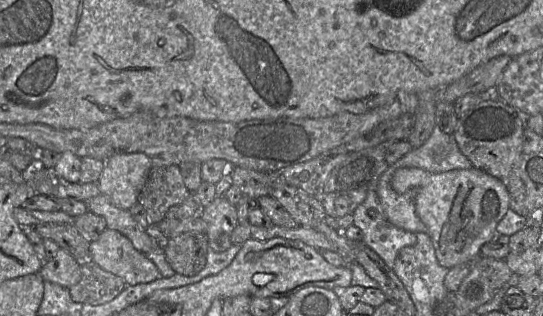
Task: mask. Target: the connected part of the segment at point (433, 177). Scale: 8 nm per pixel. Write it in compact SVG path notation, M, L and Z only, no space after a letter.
M474 167L442 173L399 168L391 186L400 194L414 191L416 213L428 228L439 264L447 269L481 258L481 247L498 234L496 226L510 208L510 195L502 181Z

